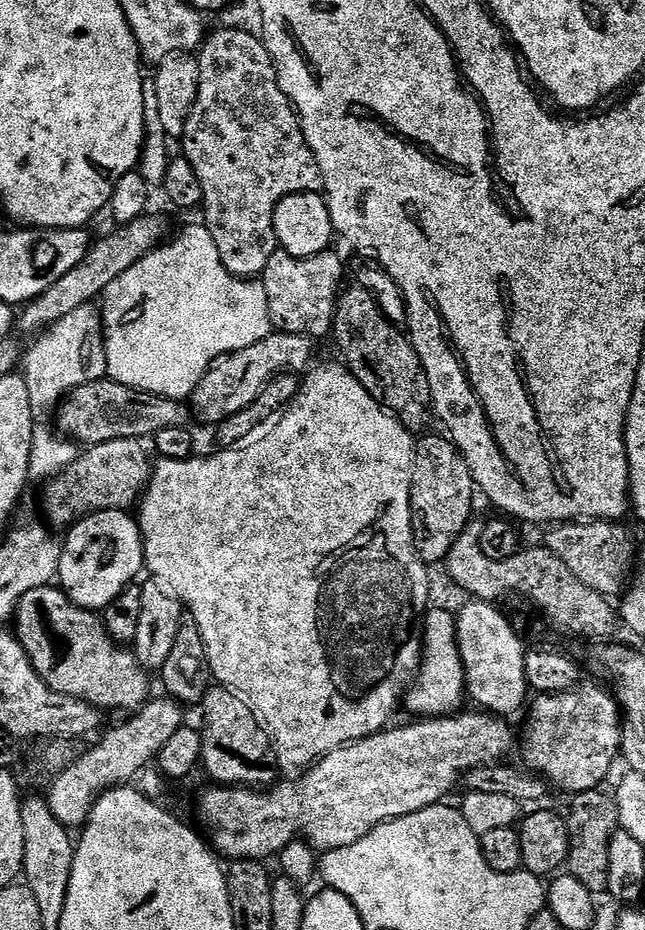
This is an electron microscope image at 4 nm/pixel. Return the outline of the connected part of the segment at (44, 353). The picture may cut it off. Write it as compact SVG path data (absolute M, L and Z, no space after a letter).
M95 303L78 306L66 314L39 337L32 349L27 349L22 360L22 375L30 394L33 421L51 421L60 401L72 389L86 386L86 382L105 379L108 371L104 349L104 319Z

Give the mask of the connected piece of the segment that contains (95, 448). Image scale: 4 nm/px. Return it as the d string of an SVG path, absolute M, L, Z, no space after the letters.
M115 440L85 447L65 472L53 476L43 485L43 519L49 525L64 530L93 512L123 512L131 509L131 504L133 507L143 497L152 478L154 464L148 461L144 446L138 440Z

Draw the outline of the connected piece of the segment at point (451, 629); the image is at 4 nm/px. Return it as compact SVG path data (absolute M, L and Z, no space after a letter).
M433 607L424 622L424 654L420 675L418 682L407 693L406 708L416 718L439 718L455 713L463 700L466 700L466 683L460 646L456 641L456 616L444 608Z

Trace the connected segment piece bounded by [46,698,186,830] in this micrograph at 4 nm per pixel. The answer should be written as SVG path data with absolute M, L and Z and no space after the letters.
M149 699L144 707L131 715L125 724L112 728L100 741L93 743L88 752L74 762L69 769L57 774L51 781L52 789L46 793L46 799L54 818L69 830L83 829L88 822L88 815L97 800L113 788L119 788L132 782L132 779L160 755L162 746L173 734L178 734L180 728L185 727L185 709L177 700Z

